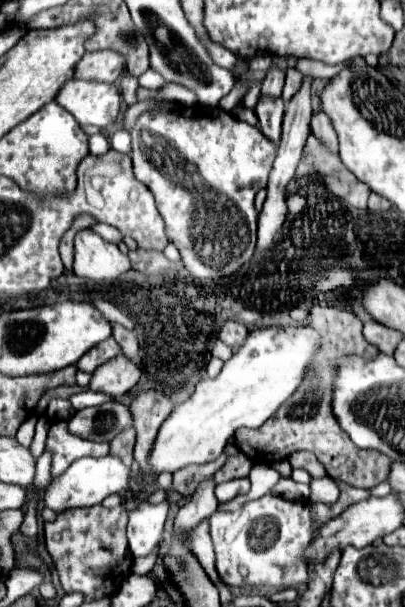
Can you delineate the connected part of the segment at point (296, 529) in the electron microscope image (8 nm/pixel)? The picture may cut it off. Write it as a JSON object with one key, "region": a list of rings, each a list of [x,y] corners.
{"region":[[[267,494],[247,502],[237,512],[215,512],[209,522],[217,558],[215,568],[225,584],[257,584],[279,590],[307,584],[307,568],[301,562],[301,554],[315,534],[309,500],[287,500]]]}

